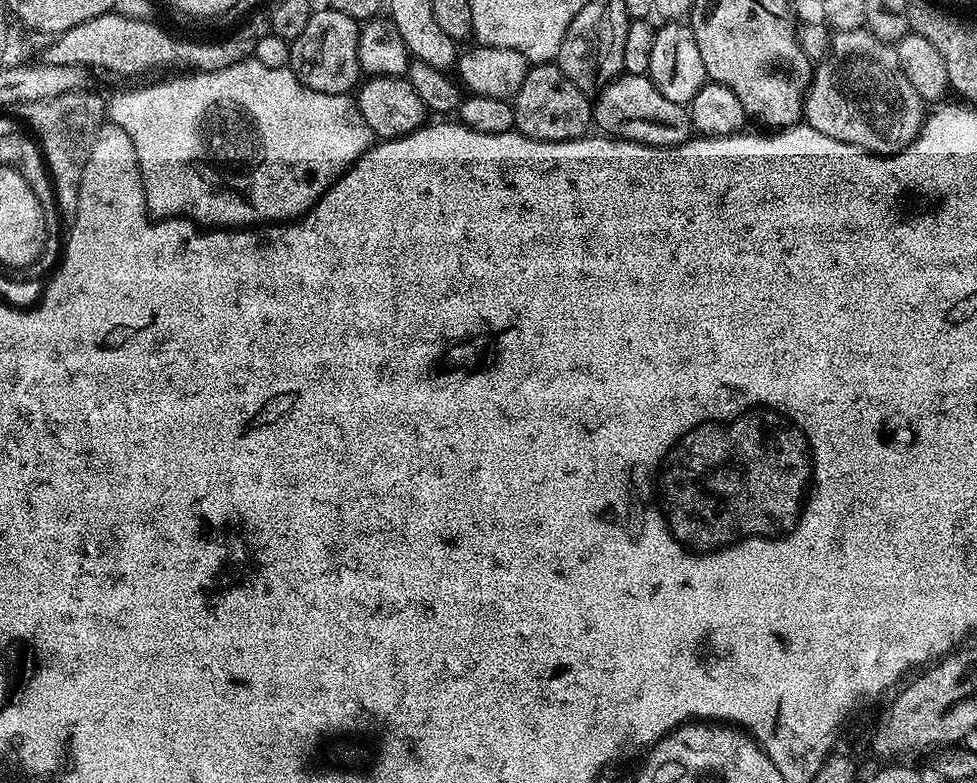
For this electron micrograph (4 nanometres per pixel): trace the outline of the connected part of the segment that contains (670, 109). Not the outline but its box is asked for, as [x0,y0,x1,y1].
[592,72,694,148]

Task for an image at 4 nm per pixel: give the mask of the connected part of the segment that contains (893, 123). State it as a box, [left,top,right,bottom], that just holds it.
[803,27,925,156]

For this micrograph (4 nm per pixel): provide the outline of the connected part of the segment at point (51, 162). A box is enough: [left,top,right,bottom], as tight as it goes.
[11,90,106,218]

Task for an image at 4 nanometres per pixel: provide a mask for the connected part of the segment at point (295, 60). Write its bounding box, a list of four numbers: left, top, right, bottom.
[290,8,362,96]

